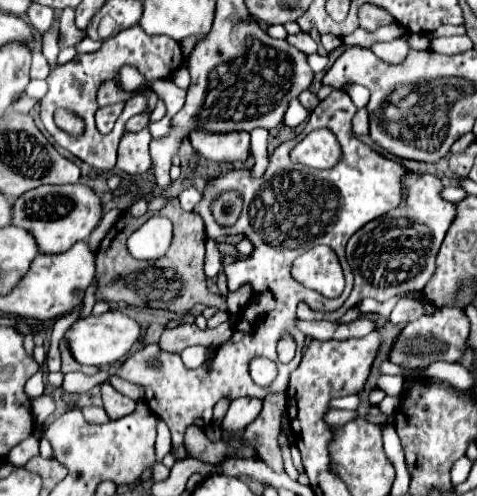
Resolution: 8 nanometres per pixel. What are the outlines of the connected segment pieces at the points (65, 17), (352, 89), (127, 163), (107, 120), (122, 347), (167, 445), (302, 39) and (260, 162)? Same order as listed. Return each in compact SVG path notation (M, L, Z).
M63 9L61 13L61 35L63 35L63 43L59 43L59 49L65 49L65 47L73 47L77 45L83 37L85 37L85 31L77 29L75 23L73 23L73 13L75 9Z
M349 83L347 87L347 93L351 97L351 101L355 101L355 105L361 109L367 105L369 101L369 91L363 87L363 85L357 85L357 83Z
M143 129L139 133L125 133L119 143L117 169L125 171L129 175L145 173L151 165L149 143L151 143L149 129Z
M119 101L119 103L111 103L111 105L105 105L105 107L99 107L95 119L97 119L97 129L99 129L103 135L109 133L109 131L113 129L113 125L115 125L117 117L121 115L123 107L125 107L125 101Z
M107 311L103 315L89 315L83 319L77 319L67 331L65 331L65 343L73 355L73 359L81 365L95 365L95 367L107 367L111 363L117 363L127 355L127 351L133 347L133 343L139 339L141 327L137 321L129 319L127 315L119 311Z
M163 421L157 425L157 437L155 443L156 460L161 461L171 451L171 433Z
M297 33L297 35L287 35L287 41L295 47L295 49L299 49L299 51L303 51L305 55L309 55L309 53L317 53L317 43L309 37L309 35L305 35L305 33Z
M253 129L251 151L255 157L255 165L251 169L253 177L261 177L261 173L267 169L267 131L265 129Z

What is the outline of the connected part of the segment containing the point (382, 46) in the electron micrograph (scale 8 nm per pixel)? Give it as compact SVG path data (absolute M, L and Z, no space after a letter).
M407 35L391 41L391 43L373 43L371 45L371 51L385 63L391 63L391 65L397 65L397 63L403 63L407 59L407 53L409 53L409 45L405 41Z

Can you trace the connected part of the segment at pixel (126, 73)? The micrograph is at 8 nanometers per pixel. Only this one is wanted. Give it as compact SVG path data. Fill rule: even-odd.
M124 65L120 70L120 81L124 91L133 91L145 82L144 76L133 65Z

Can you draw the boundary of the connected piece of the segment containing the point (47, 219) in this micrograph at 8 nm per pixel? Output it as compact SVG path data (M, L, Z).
M41 185L13 199L11 225L23 227L37 241L39 253L63 253L77 241L85 241L101 221L101 201L89 187L73 185Z

